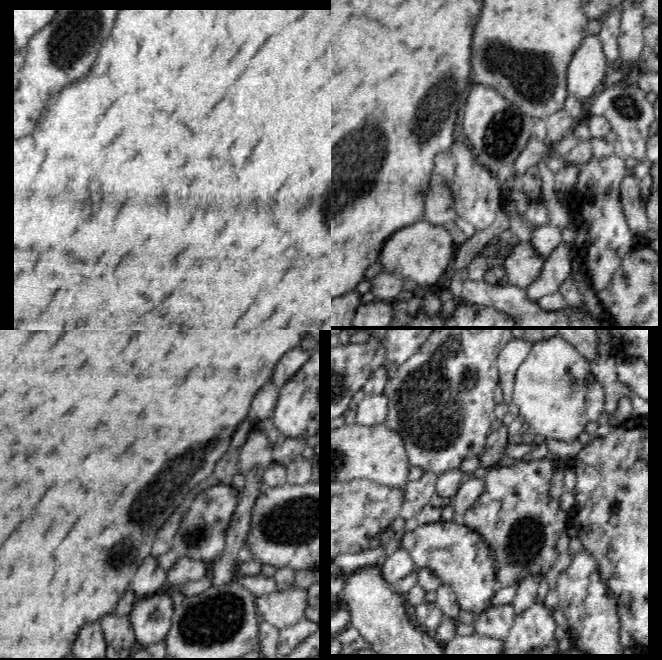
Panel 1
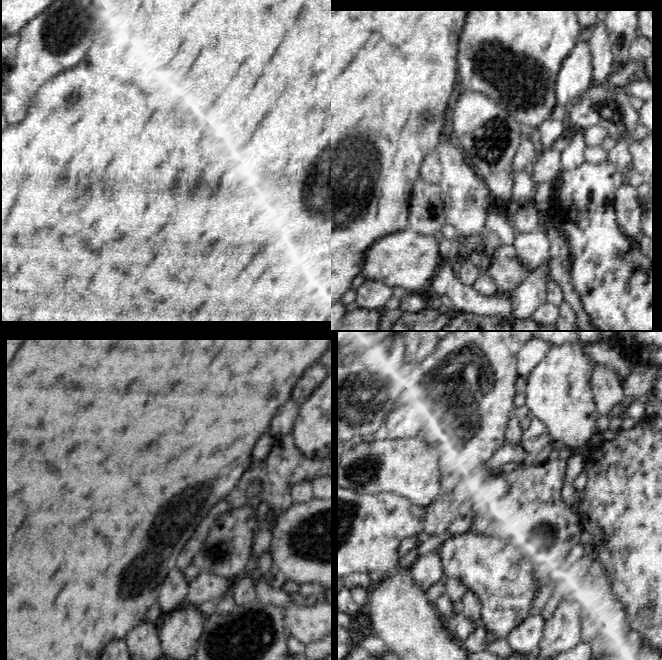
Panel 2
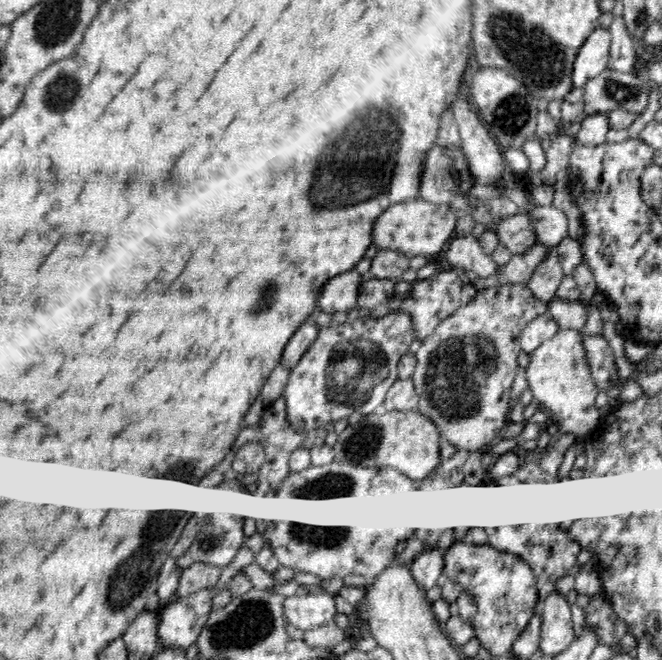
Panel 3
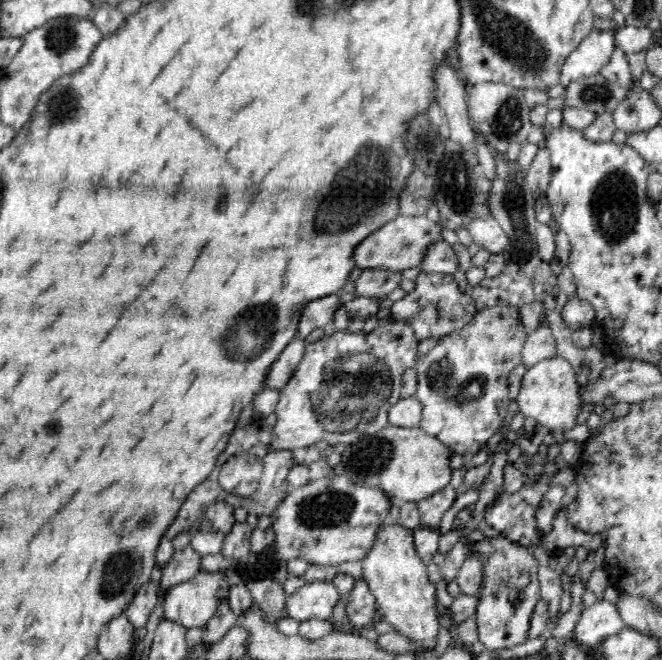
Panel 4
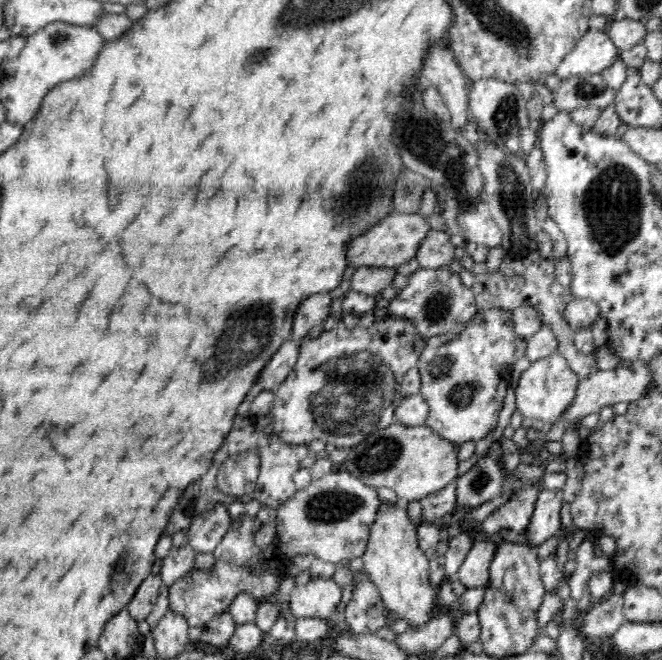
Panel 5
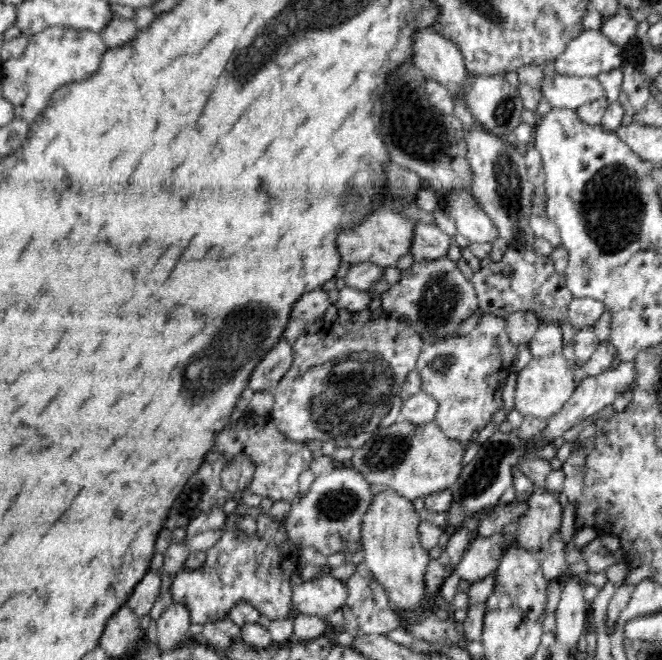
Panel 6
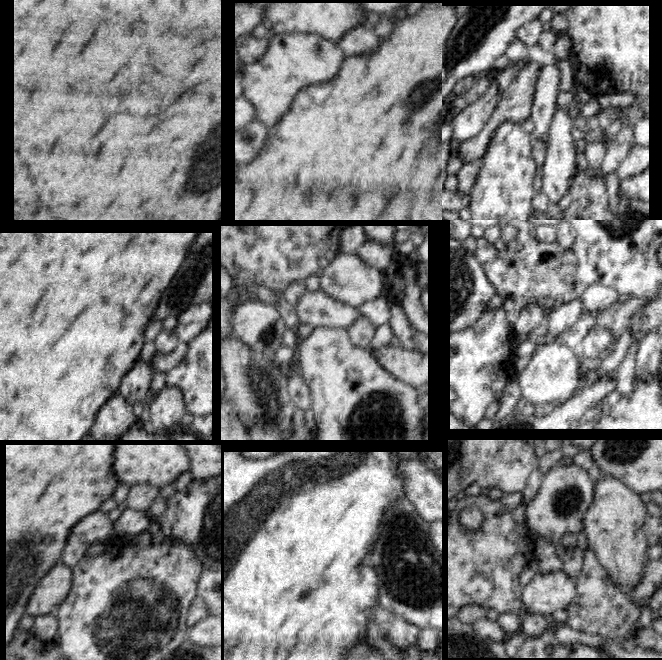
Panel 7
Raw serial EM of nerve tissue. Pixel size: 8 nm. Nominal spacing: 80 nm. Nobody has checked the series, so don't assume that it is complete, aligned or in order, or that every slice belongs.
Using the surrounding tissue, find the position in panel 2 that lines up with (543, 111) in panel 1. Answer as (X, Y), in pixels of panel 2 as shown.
(534, 122)

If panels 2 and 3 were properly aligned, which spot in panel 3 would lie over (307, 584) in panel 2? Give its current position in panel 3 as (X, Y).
(301, 575)

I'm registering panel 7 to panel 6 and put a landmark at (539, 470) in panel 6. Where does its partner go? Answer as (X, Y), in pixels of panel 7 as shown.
(525, 35)

